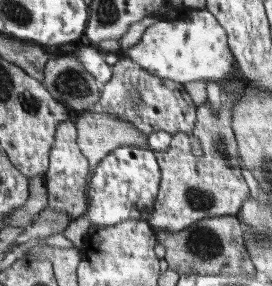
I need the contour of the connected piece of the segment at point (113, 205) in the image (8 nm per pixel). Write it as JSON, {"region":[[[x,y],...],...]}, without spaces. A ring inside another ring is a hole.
{"region":[[[119,147],[112,150],[95,168],[89,185],[88,213],[76,221],[70,221],[63,230],[63,236],[69,240],[74,248],[81,248],[90,226],[115,226],[126,219],[140,219],[148,221],[152,212],[156,210],[156,200],[159,197],[160,164],[156,152],[144,147]]]}

